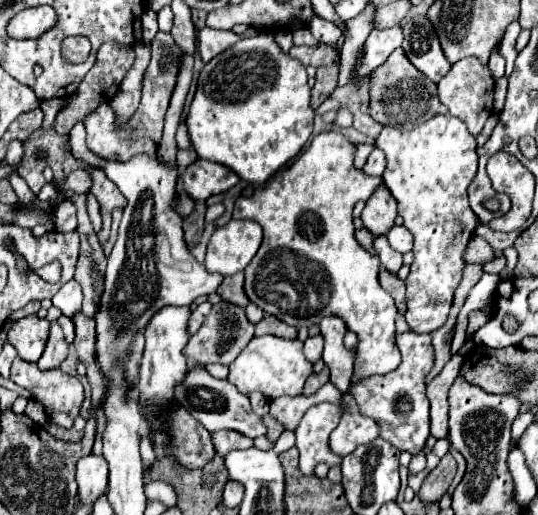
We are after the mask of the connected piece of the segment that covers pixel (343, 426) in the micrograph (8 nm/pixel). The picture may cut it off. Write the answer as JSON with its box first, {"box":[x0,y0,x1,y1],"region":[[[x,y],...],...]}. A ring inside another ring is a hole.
{"box":[330,393,378,455],"region":[[[346,393],[346,409],[340,425],[330,435],[330,447],[338,455],[348,455],[356,445],[365,445],[378,437],[378,425],[372,419],[366,419],[358,413],[354,399]]]}

